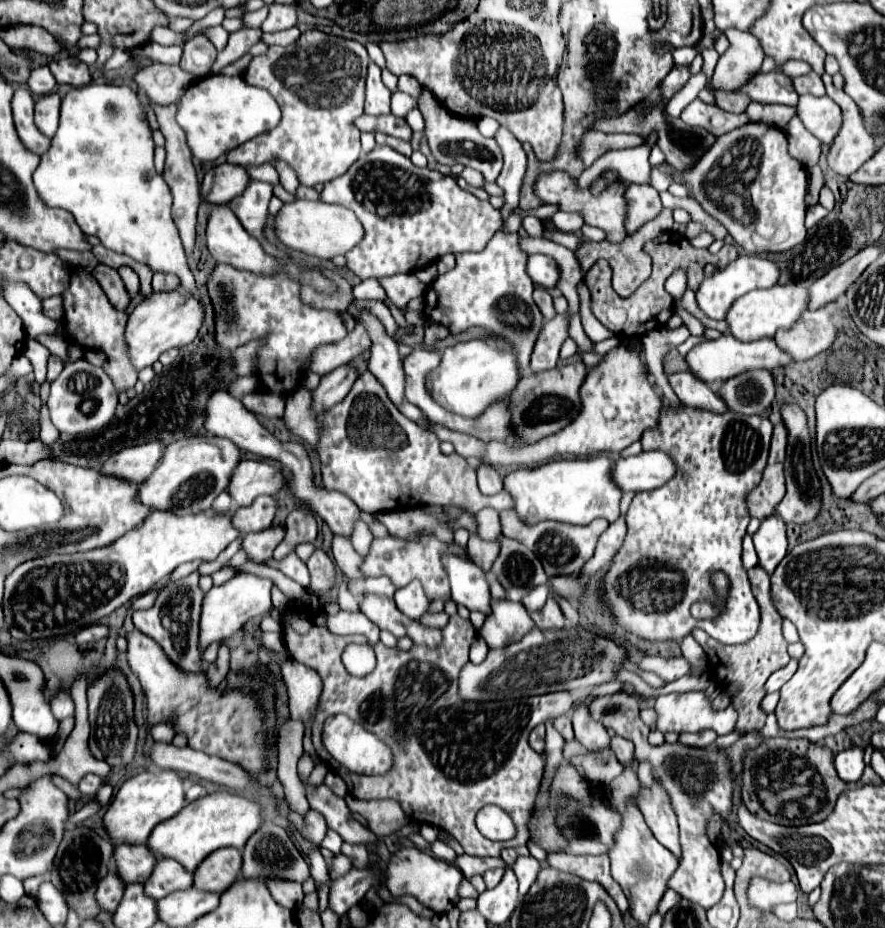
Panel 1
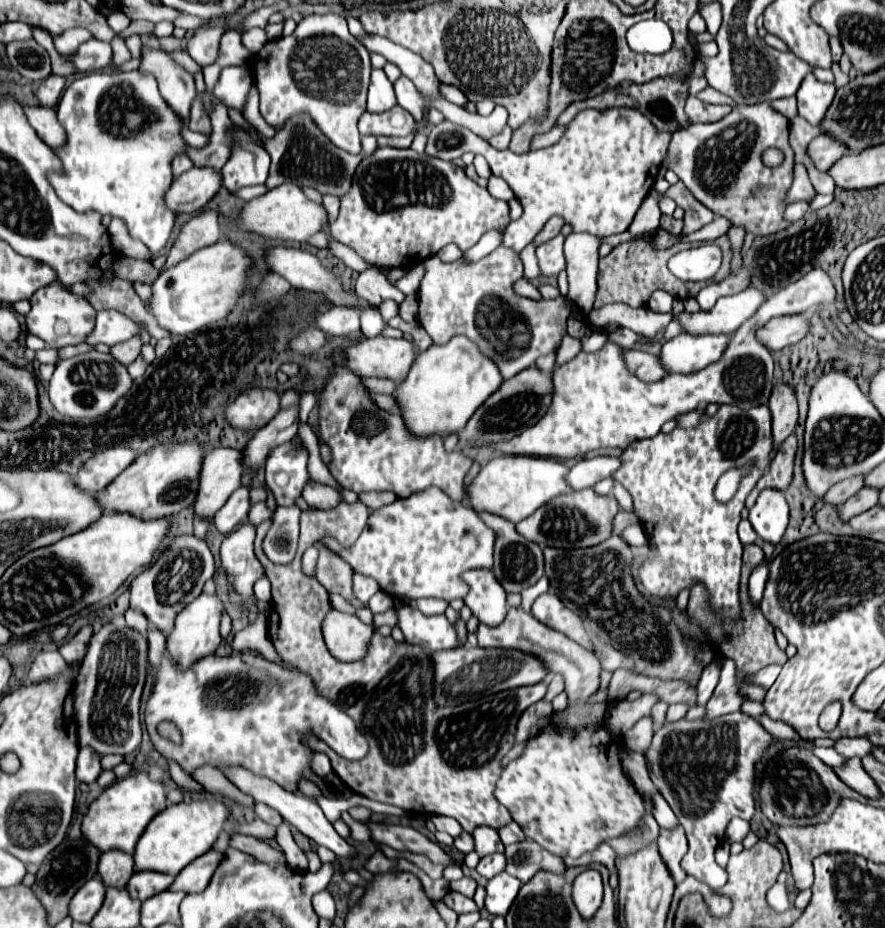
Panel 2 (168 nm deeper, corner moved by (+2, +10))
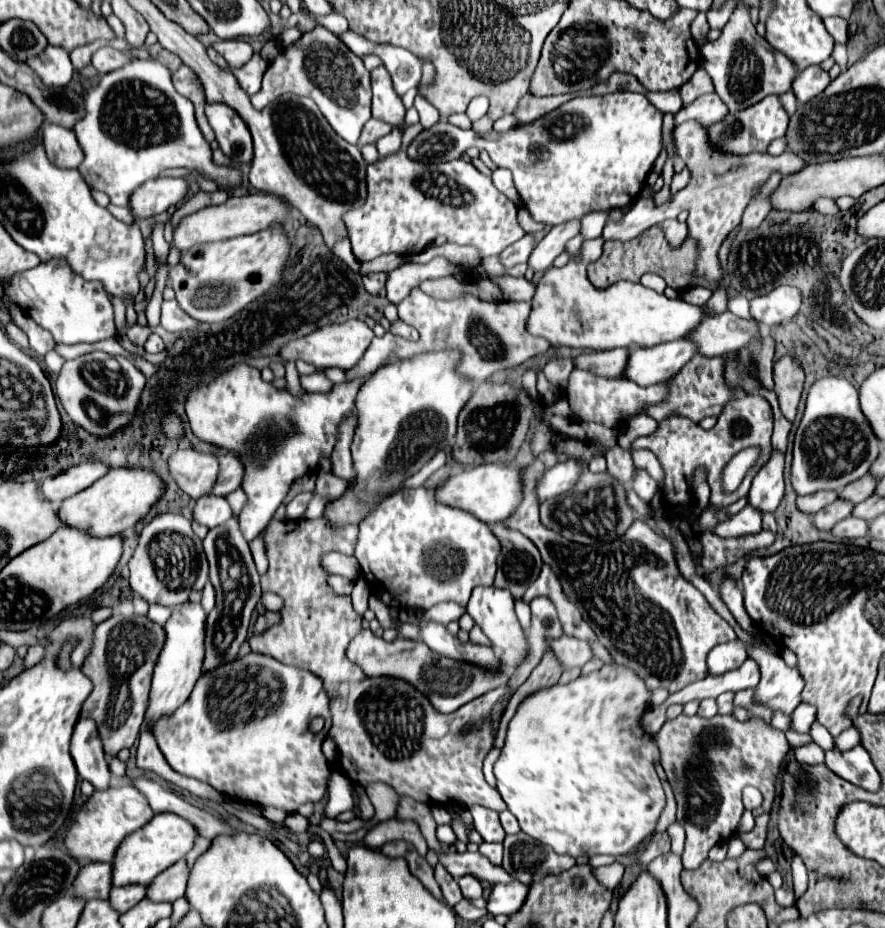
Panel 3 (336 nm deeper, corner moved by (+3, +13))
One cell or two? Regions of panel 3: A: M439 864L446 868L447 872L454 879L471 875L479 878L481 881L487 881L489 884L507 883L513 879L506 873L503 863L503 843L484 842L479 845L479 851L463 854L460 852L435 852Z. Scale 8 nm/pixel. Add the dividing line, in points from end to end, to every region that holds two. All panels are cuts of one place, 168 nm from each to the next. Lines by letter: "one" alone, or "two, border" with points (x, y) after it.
A: two, border (478, 851), (494, 865), (500, 866)

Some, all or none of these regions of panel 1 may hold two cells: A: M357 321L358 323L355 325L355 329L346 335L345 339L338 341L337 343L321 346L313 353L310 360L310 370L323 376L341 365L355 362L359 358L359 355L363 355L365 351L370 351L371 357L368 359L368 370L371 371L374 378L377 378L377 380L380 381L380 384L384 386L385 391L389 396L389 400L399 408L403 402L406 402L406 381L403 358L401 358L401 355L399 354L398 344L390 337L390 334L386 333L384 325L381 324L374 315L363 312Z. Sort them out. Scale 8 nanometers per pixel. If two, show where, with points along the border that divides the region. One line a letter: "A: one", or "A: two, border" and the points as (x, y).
A: two, border (358, 322), (364, 325), (372, 340), (370, 351)

